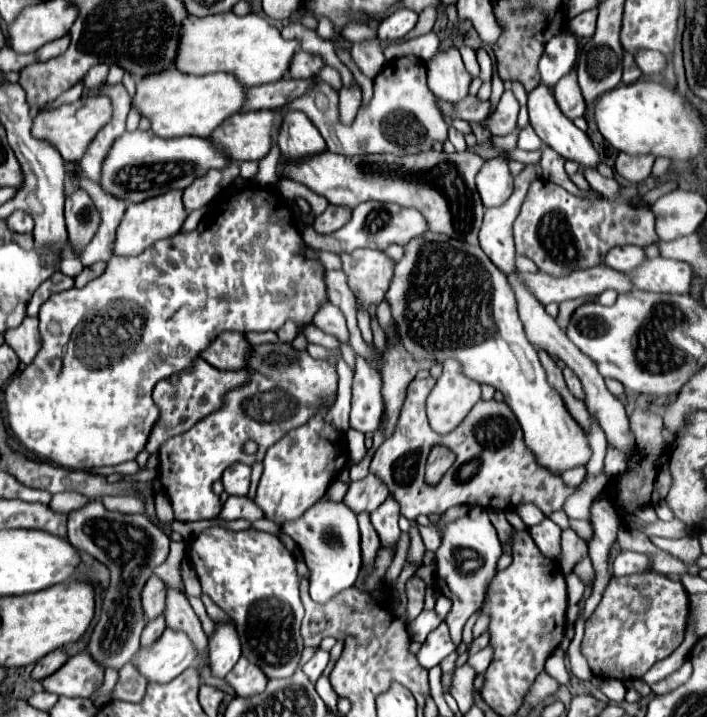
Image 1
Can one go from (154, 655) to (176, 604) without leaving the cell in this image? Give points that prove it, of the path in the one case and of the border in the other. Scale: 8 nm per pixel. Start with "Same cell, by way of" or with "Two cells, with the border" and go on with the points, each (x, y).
Two cells, with the border (166, 627), (185, 632), (193, 641), (194, 647), (197, 648), (201, 657)

